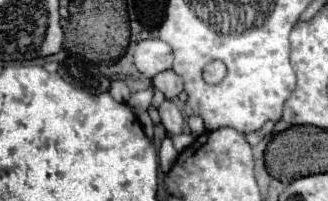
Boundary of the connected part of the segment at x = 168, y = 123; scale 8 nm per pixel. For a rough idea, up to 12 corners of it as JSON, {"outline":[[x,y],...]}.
{"outline":[[172,101],[158,111],[168,133],[182,133],[182,113]]}

